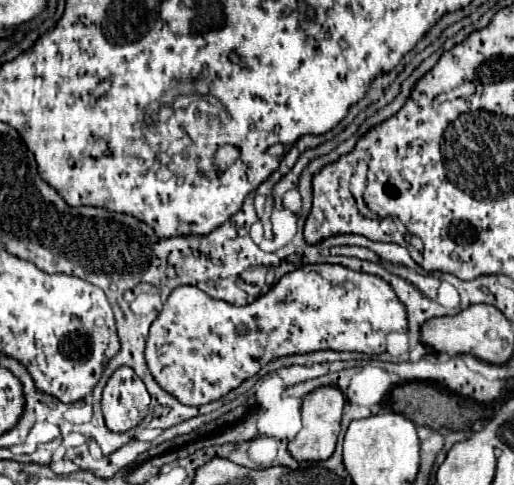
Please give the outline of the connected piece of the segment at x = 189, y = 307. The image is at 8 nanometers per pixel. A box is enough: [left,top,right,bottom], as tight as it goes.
[146,265,408,405]

